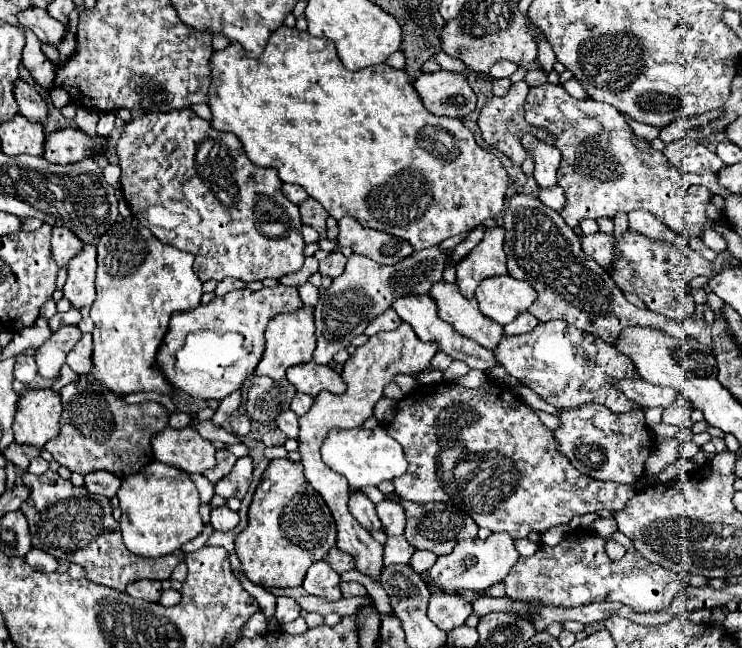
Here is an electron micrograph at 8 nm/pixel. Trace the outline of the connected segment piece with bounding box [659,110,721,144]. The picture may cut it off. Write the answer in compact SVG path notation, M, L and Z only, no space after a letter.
M715 110L715 112L709 112L709 114L705 114L705 116L693 116L693 118L685 118L685 120L679 120L679 122L671 122L669 126L661 128L659 138L661 138L665 144L669 144L669 142L681 138L681 136L687 132L687 128L699 126L699 124L707 124L709 120L719 118L719 116L721 116L721 110L719 110L719 112Z

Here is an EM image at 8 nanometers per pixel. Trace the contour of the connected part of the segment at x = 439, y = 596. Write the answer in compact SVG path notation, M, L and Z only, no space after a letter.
M435 592L429 600L429 618L435 624L443 624L443 630L451 632L457 626L463 626L463 622L469 618L473 608L463 602L457 594L445 594Z

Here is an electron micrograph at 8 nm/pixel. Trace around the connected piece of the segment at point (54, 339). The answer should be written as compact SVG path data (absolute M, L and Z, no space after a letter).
M63 326L57 332L53 332L53 336L49 338L49 342L45 342L35 352L39 376L43 376L47 380L55 378L59 374L61 366L65 364L67 352L75 346L75 342L77 342L79 336L81 336L81 330L77 326Z

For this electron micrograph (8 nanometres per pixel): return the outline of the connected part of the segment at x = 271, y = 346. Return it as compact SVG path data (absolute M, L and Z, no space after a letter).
M305 308L297 310L293 314L277 314L269 320L267 332L267 346L265 346L265 354L263 360L259 362L255 374L257 376L269 376L273 380L283 380L285 378L285 370L293 364L305 364L313 360L313 350L315 350L315 324L313 324L313 310Z

